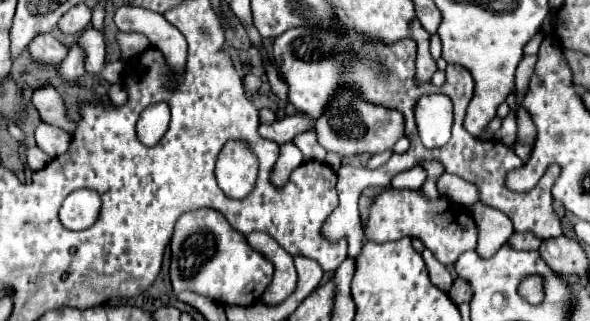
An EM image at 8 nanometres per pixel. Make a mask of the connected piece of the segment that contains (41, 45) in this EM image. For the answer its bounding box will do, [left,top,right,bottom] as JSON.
[30,33,68,63]

